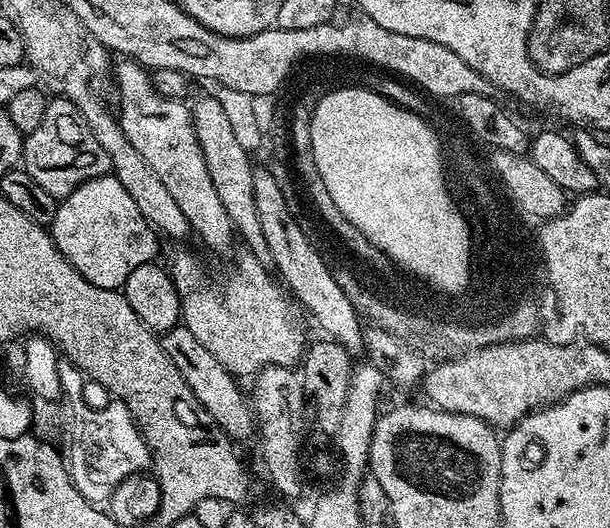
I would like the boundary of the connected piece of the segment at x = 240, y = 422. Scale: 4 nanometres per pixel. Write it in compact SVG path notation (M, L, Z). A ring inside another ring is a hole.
M184 324L171 328L165 334L160 335L160 339L163 352L171 356L171 364L179 368L179 376L187 380L191 392L195 392L199 404L203 404L203 408L213 418L213 421L234 440L249 438L252 434L254 437L255 411L246 391L245 394L241 391L241 386L237 383L240 381L231 371L223 368L223 364L219 364L219 360L215 360L215 356L211 356L211 352L207 352L207 348L199 344L199 340L195 340L195 336Z

